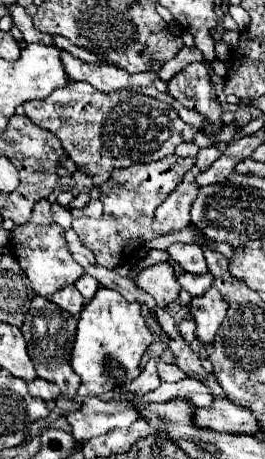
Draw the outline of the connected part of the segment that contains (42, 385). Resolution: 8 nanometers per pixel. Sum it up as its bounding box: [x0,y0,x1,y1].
[27,377,59,401]

